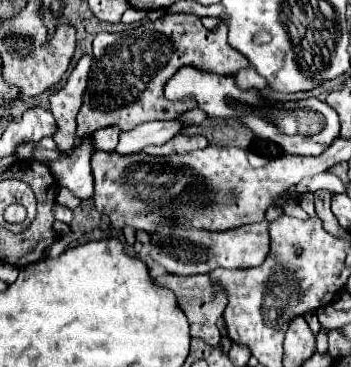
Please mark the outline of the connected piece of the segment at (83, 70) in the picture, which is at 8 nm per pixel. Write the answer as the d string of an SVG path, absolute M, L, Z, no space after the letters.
M91 53L83 55L79 59L79 63L75 65L73 73L67 79L67 85L55 93L51 93L49 101L51 101L51 113L57 119L57 133L53 135L55 143L59 145L59 149L63 153L69 153L71 147L75 145L75 117L77 111L81 107L81 99L83 99L83 91L87 85L87 73L91 67Z

